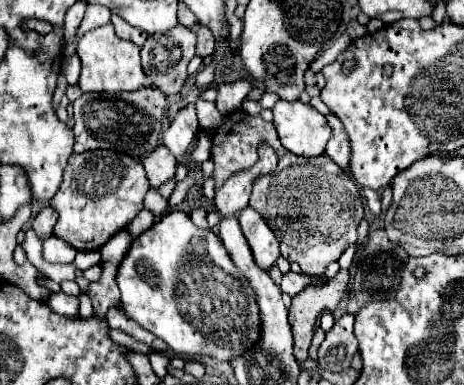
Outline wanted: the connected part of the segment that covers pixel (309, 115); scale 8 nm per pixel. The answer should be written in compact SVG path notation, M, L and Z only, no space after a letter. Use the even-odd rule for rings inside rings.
M277 101L273 105L273 123L281 145L303 157L321 155L331 137L327 119L301 101Z

